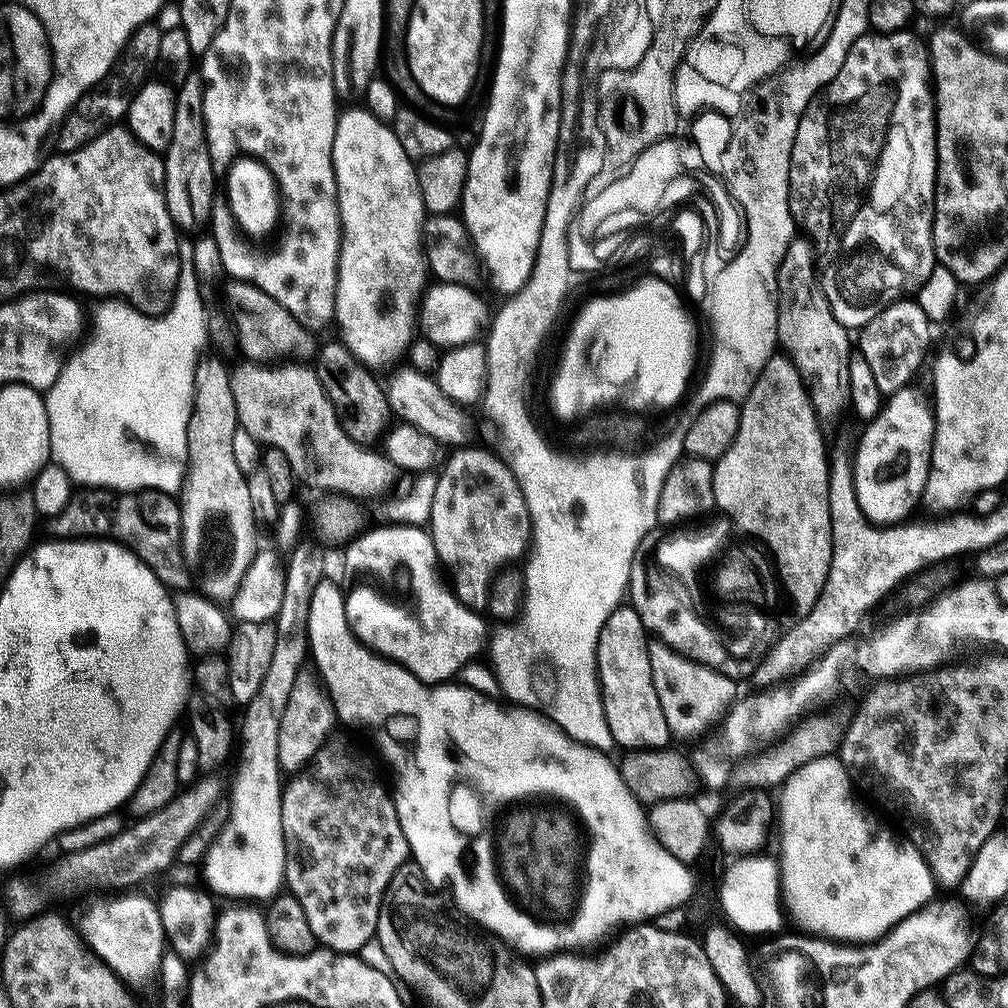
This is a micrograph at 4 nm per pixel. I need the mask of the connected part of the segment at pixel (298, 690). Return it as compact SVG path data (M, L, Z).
M301 672L298 674L282 718L279 721L278 732L278 760L283 773L303 771L313 757L329 741L334 722L336 723L335 709L327 697L321 683L313 673Z

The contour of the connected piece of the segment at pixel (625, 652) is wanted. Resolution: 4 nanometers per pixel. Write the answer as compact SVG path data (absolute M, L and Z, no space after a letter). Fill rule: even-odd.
M631 606L615 608L610 618L606 618L598 638L596 674L600 677L600 700L604 703L613 741L624 750L666 748L670 744L666 714L662 714L662 702L658 702L658 690L654 690L654 678L650 674L649 643L642 618Z

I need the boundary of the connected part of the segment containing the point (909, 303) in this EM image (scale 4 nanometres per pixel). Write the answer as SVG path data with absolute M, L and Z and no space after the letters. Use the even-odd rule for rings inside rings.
M898 298L859 329L858 352L873 371L881 395L889 396L909 385L932 342L932 322L912 298Z

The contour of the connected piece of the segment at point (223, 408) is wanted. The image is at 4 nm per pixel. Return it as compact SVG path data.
M201 355L196 364L192 413L188 423L188 466L182 489L184 500L179 501L185 553L198 573L198 584L200 580L199 587L204 595L217 602L231 601L258 551L258 543L256 544L258 521L250 506L248 476L242 470L238 470L238 462L234 462L234 434L238 423L234 394L230 390L231 377L229 365L224 365L216 356Z

